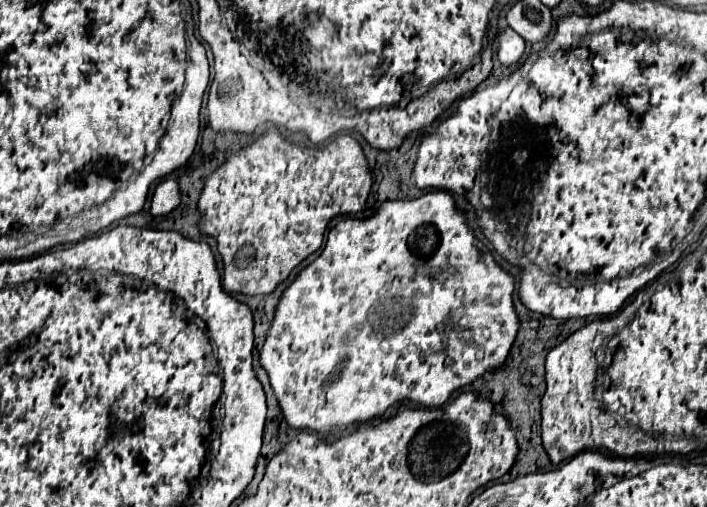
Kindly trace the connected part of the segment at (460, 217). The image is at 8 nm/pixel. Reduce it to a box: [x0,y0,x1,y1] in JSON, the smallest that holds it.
[259,191,519,437]

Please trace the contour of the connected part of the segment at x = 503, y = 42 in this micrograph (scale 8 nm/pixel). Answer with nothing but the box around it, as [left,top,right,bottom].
[497,27,525,65]

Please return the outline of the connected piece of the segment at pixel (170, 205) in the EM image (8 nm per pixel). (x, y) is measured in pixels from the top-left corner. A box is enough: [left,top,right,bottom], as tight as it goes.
[149,179,181,217]

